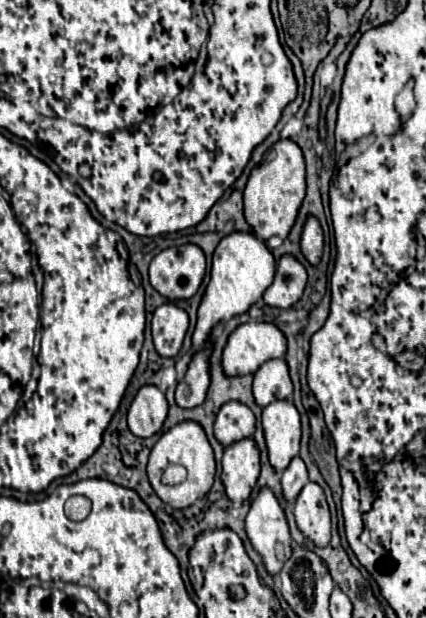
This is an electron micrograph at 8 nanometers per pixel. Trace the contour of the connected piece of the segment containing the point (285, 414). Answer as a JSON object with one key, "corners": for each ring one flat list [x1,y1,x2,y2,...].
{"corners":[[276,400,262,410,262,428,270,466,282,474,300,450,300,414,290,400]]}

